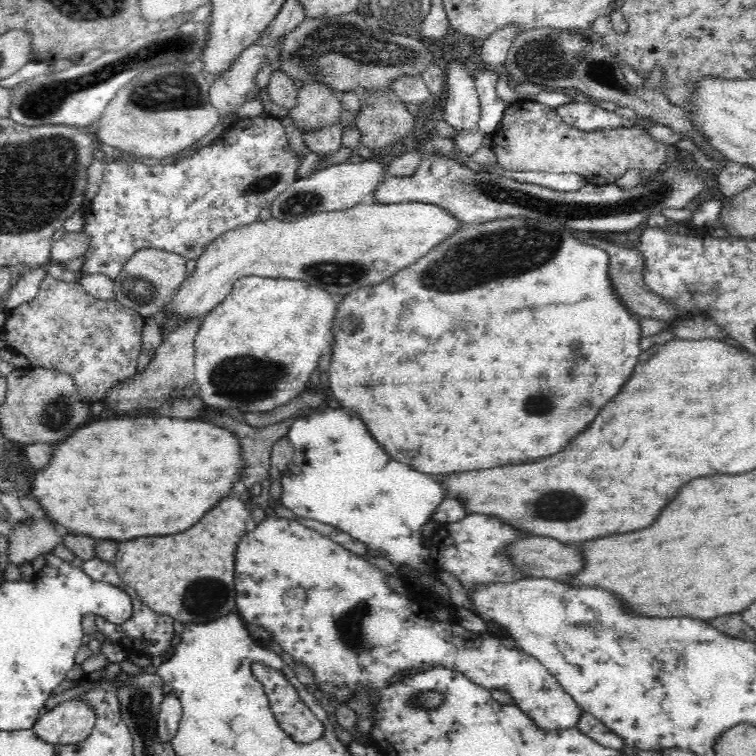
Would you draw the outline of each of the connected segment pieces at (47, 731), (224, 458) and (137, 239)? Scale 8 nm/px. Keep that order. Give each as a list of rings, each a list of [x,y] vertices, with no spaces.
[[[72,698],[47,711],[34,724],[33,731],[44,742],[77,744],[89,738],[97,720],[95,711],[81,698]]]
[[[118,418],[118,420],[104,420],[104,422],[94,422],[84,428],[80,428],[76,434],[72,434],[68,440],[56,446],[54,456],[50,466],[36,474],[30,480],[30,494],[41,504],[48,519],[52,519],[54,526],[64,530],[70,530],[74,534],[88,534],[92,538],[112,538],[112,540],[130,540],[138,536],[168,536],[176,532],[184,532],[192,528],[192,524],[200,522],[208,510],[212,510],[224,496],[232,492],[234,482],[240,480],[242,468],[244,468],[244,457],[240,449],[240,441],[234,433],[227,428],[220,428],[210,422],[196,422],[196,420],[178,420],[178,418]]]
[[[270,114],[245,119],[238,117],[209,145],[177,163],[147,166],[136,162],[133,156],[108,163],[97,196],[83,210],[86,224],[82,232],[88,237],[89,247],[83,254],[80,275],[102,274],[114,280],[123,272],[132,254],[142,248],[158,248],[175,252],[186,261],[198,261],[212,241],[233,229],[253,224],[265,207],[272,205],[297,181],[295,174],[301,158],[288,148],[285,127],[280,122]]]

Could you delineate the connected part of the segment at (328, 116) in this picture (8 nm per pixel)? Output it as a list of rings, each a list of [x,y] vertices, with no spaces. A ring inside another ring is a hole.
[[[314,80],[298,88],[296,106],[289,110],[287,116],[292,118],[298,130],[316,130],[339,122],[342,110],[336,90]]]

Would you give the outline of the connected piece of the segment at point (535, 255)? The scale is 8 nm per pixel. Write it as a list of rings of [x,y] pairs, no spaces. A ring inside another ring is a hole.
[[[516,217],[502,218],[502,220],[490,220],[485,224],[474,226],[464,225],[460,232],[448,236],[448,238],[440,244],[440,248],[432,248],[432,250],[424,256],[424,260],[418,260],[418,262],[416,262],[416,264],[422,264],[422,266],[402,268],[402,272],[398,272],[394,275],[394,278],[392,278],[392,284],[390,284],[390,280],[388,280],[388,282],[378,283],[378,286],[356,288],[356,290],[352,290],[350,294],[346,294],[346,296],[342,297],[343,300],[336,310],[336,316],[334,316],[334,322],[332,322],[332,324],[334,324],[334,326],[332,326],[334,332],[334,354],[332,354],[332,364],[330,364],[329,382],[332,384],[332,386],[330,386],[330,392],[336,397],[336,400],[340,403],[340,407],[348,410],[348,412],[358,414],[358,416],[364,420],[364,424],[368,426],[368,430],[376,439],[376,442],[382,444],[384,450],[388,452],[391,457],[400,456],[400,458],[394,458],[394,460],[400,460],[400,462],[404,462],[404,464],[416,468],[418,472],[424,472],[424,474],[444,474],[444,476],[448,476],[448,474],[452,474],[452,472],[470,472],[470,470],[476,470],[476,468],[496,468],[496,466],[504,466],[504,464],[528,464],[528,462],[532,462],[532,460],[542,460],[542,458],[548,458],[548,456],[552,456],[552,454],[556,454],[556,452],[562,452],[562,450],[564,450],[564,448],[566,448],[566,446],[584,430],[584,428],[588,428],[588,424],[592,424],[592,420],[596,418],[596,414],[600,412],[600,408],[606,406],[606,404],[614,398],[614,394],[620,392],[620,388],[624,386],[624,382],[628,380],[628,376],[632,374],[632,370],[634,370],[634,366],[636,366],[636,362],[638,362],[638,356],[640,356],[640,340],[642,340],[638,320],[640,317],[633,312],[630,312],[621,303],[619,296],[612,288],[609,277],[609,254],[594,244],[586,244],[579,238],[574,238],[572,232],[573,230],[564,227],[562,224],[548,224],[544,223],[542,220],[524,220],[523,218]],[[510,238],[512,238],[512,278],[500,280],[500,282],[498,282],[498,278],[510,276]],[[420,304],[424,306],[422,312],[430,312],[430,314],[436,310],[436,306],[438,306],[438,308],[448,308],[448,310],[454,314],[454,318],[456,318],[456,330],[444,334],[438,342],[430,344],[430,342],[428,342],[426,338],[422,338],[420,334],[416,334],[416,332],[408,334],[408,332],[404,332],[402,328],[398,328],[398,320],[400,320],[402,308],[404,308],[404,312],[412,312],[412,318],[422,318],[422,316],[418,316],[418,306],[420,306]],[[408,354],[414,354],[414,356],[418,358],[418,360],[416,360],[418,364],[400,364],[400,360],[402,360],[404,356],[408,356]]]

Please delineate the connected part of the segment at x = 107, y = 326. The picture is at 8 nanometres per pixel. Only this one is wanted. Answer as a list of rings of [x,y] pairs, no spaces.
[[[51,275],[42,281],[39,293],[30,302],[20,304],[8,314],[2,328],[2,340],[6,348],[24,354],[31,362],[30,366],[46,369],[58,369],[74,379],[78,395],[100,402],[114,384],[122,384],[136,374],[138,356],[142,350],[142,332],[144,317],[115,300],[98,300],[88,294],[79,280],[65,282]]]

